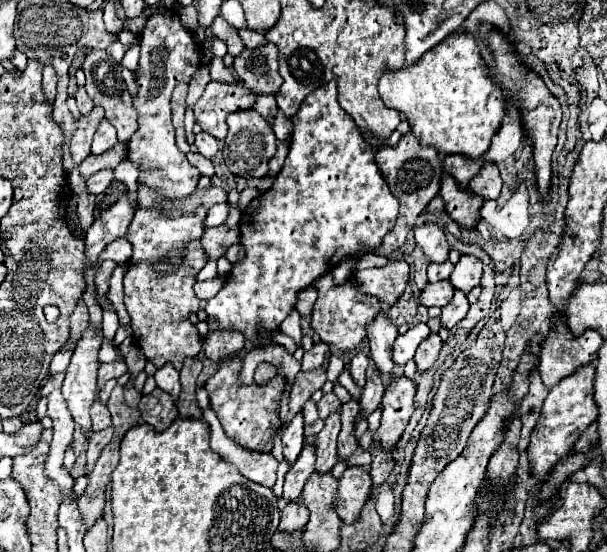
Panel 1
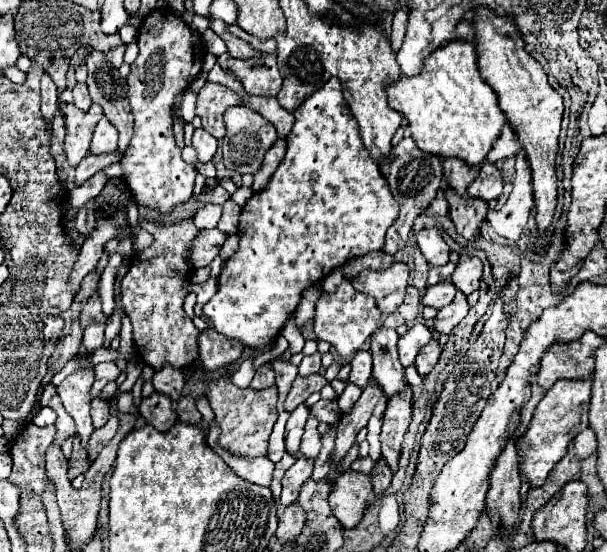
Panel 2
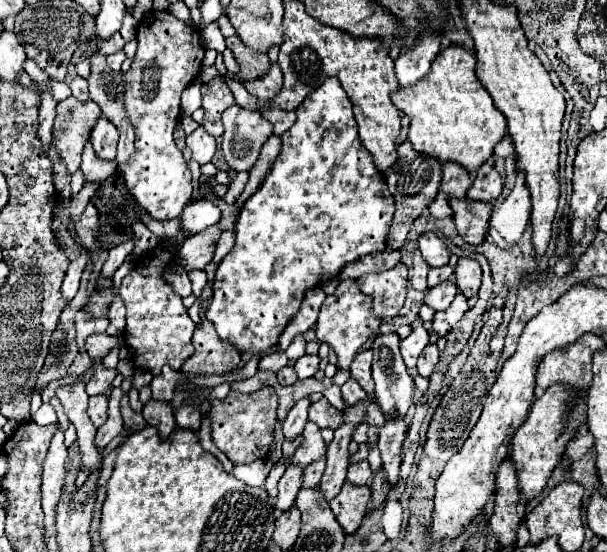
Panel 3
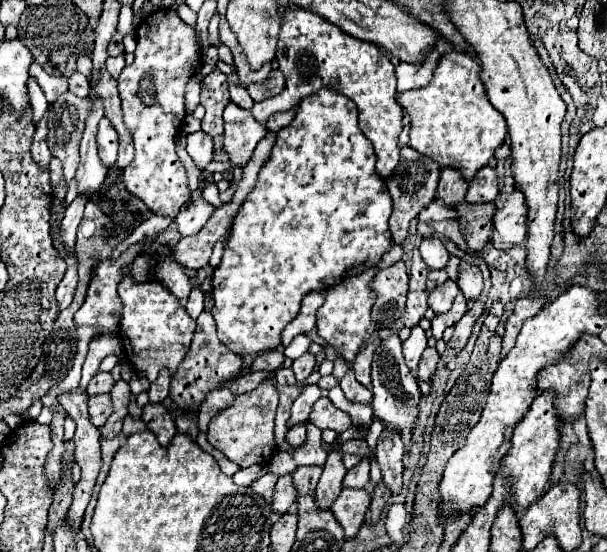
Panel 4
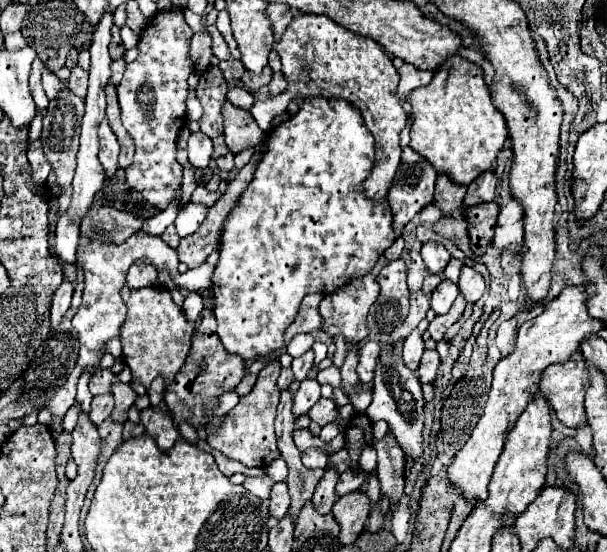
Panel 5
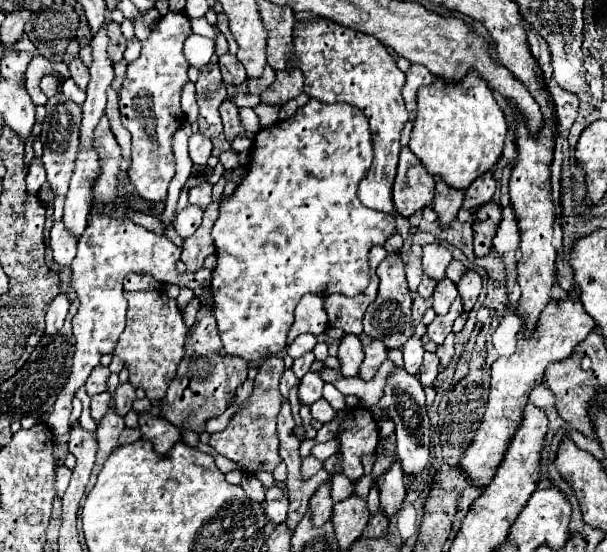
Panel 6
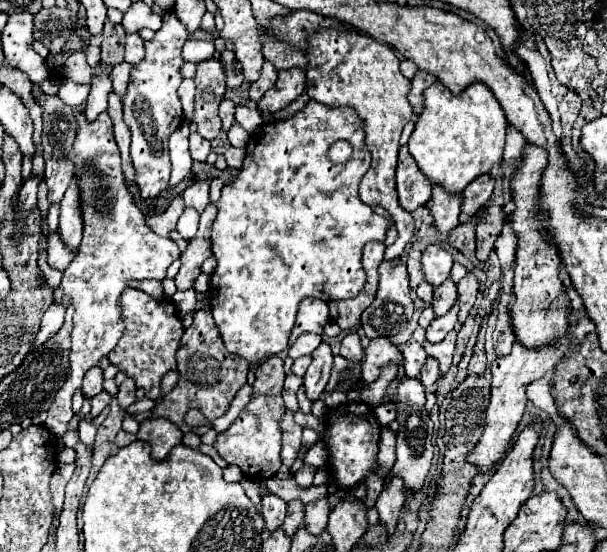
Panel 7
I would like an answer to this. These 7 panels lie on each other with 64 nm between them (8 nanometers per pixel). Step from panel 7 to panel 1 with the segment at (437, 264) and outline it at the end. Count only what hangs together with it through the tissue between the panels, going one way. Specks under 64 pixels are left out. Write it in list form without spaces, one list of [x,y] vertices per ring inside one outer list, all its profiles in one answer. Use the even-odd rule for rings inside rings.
[[[426,222],[422,226],[416,226],[414,228],[414,238],[416,238],[416,244],[424,250],[426,258],[430,262],[444,262],[444,260],[448,260],[450,246],[446,242],[446,236],[444,236],[444,230],[442,230],[440,224]]]

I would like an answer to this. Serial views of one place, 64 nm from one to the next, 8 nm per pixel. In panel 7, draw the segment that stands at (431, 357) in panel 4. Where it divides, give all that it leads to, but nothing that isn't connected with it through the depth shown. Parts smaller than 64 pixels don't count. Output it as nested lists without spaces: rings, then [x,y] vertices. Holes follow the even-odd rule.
[[[428,356],[426,364],[424,364],[422,372],[420,372],[420,382],[422,382],[422,384],[428,388],[428,386],[432,386],[432,384],[434,384],[438,378],[440,378],[438,360],[436,360],[436,358],[430,358],[430,356]]]

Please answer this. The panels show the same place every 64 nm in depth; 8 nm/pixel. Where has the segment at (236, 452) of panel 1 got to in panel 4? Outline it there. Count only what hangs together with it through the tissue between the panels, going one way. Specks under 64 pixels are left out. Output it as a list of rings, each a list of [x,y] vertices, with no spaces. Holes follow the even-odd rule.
[[[254,464],[254,466],[250,466],[250,468],[240,468],[232,478],[234,478],[234,482],[236,484],[240,484],[240,486],[252,486],[260,476],[264,476],[268,472],[268,466],[264,464],[264,466],[260,466],[260,464]]]

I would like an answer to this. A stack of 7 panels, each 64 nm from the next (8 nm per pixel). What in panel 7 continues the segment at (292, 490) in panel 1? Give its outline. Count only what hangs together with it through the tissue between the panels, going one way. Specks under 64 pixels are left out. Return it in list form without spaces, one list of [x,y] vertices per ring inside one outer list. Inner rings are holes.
[[[268,492],[264,498],[262,498],[262,516],[266,520],[266,528],[270,532],[274,532],[276,528],[282,526],[284,522],[284,516],[286,516],[286,502],[282,498],[278,498],[276,494]]]

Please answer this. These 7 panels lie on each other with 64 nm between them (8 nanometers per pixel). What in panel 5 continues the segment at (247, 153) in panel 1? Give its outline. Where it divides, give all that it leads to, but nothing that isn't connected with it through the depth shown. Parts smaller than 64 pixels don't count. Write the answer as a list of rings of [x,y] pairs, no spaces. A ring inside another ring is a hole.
[[[226,102],[222,108],[224,116],[224,140],[228,150],[236,156],[242,150],[250,150],[260,144],[264,132],[258,128],[250,112]]]

